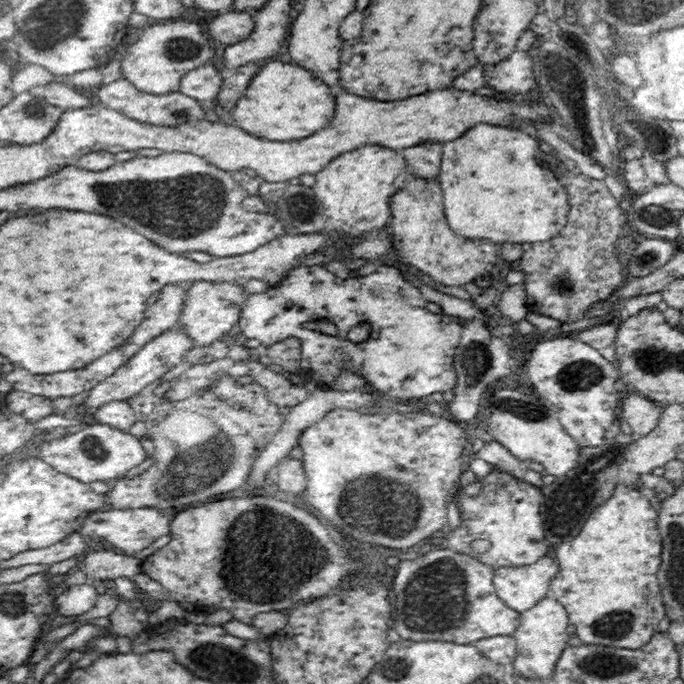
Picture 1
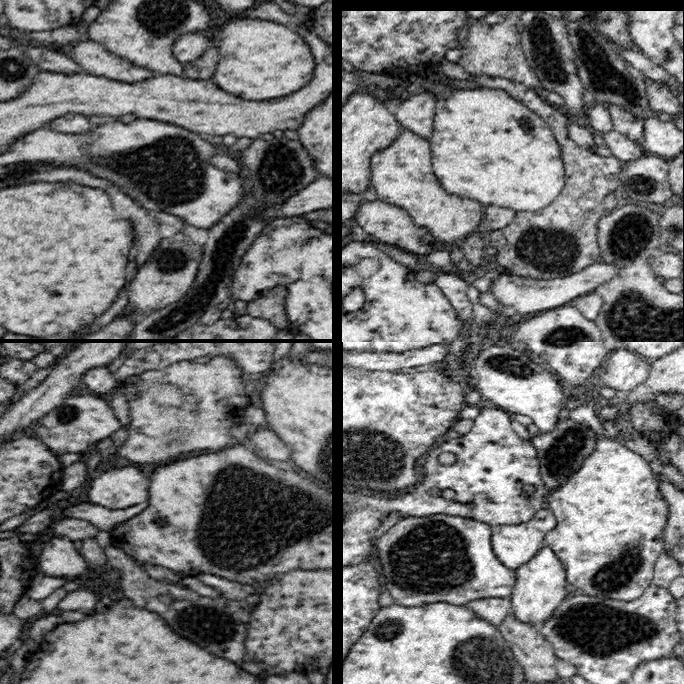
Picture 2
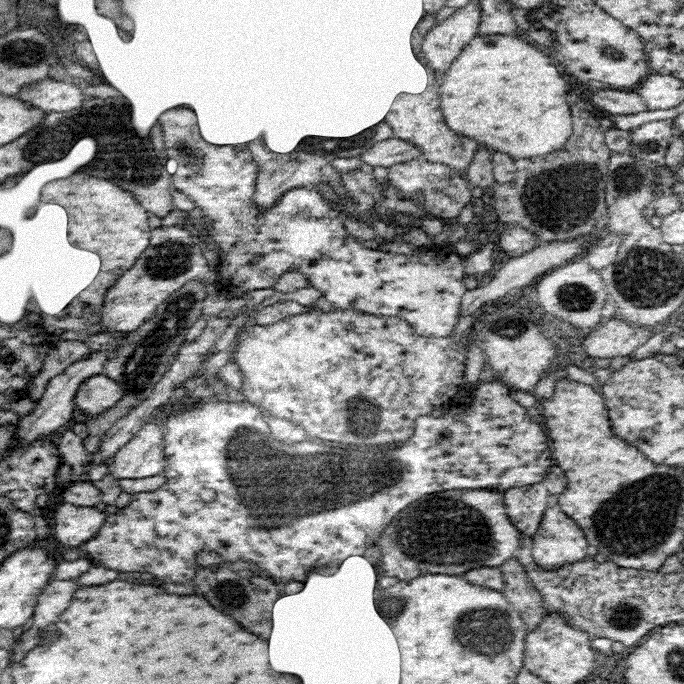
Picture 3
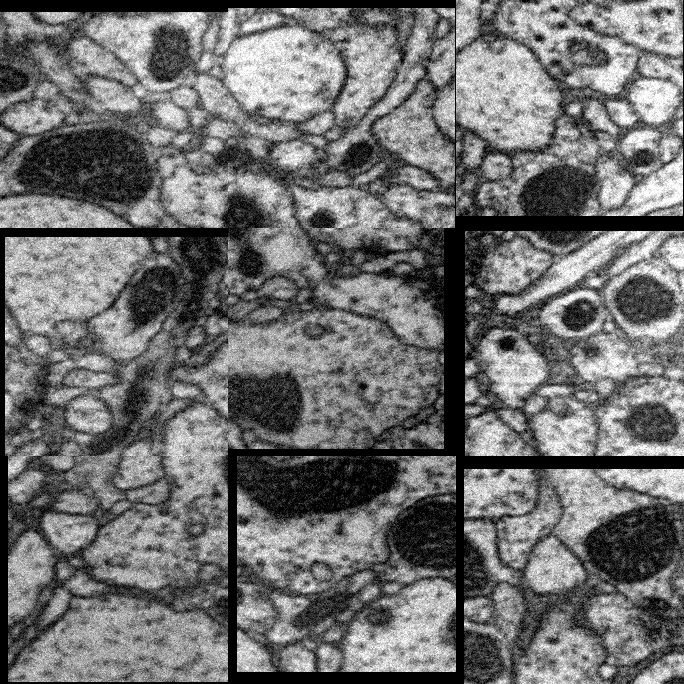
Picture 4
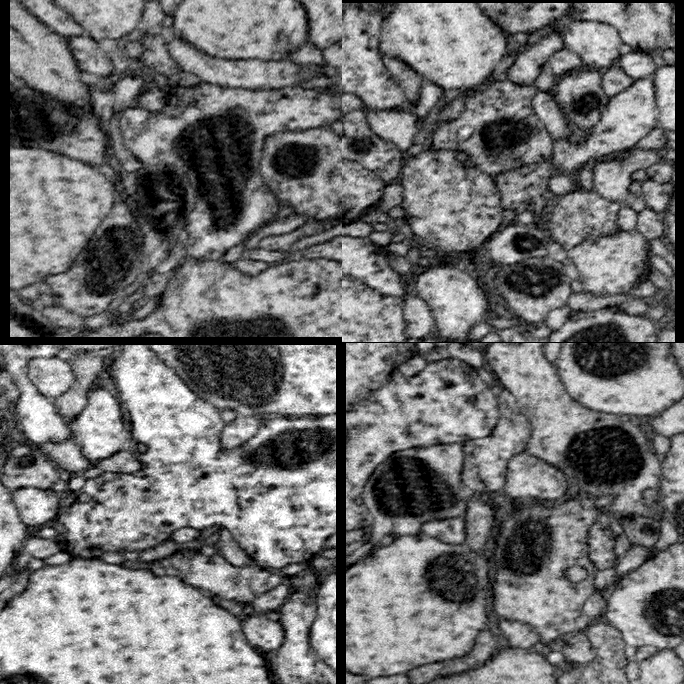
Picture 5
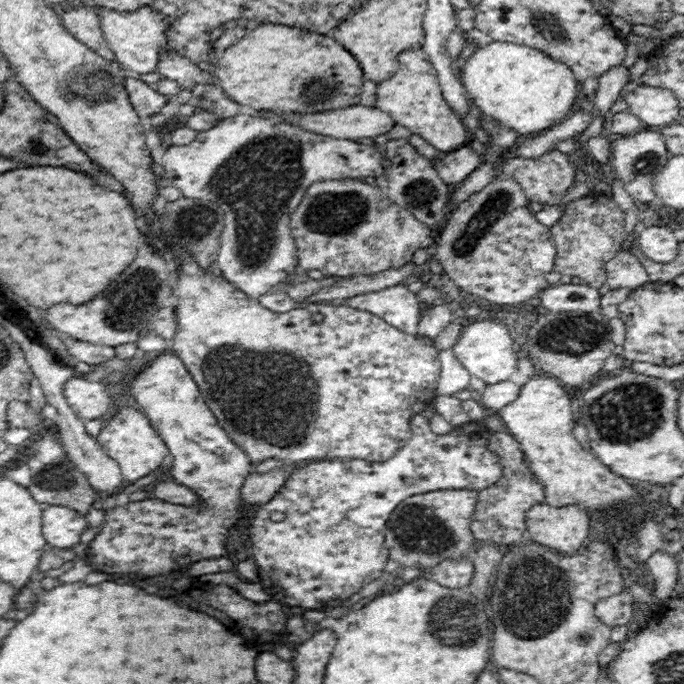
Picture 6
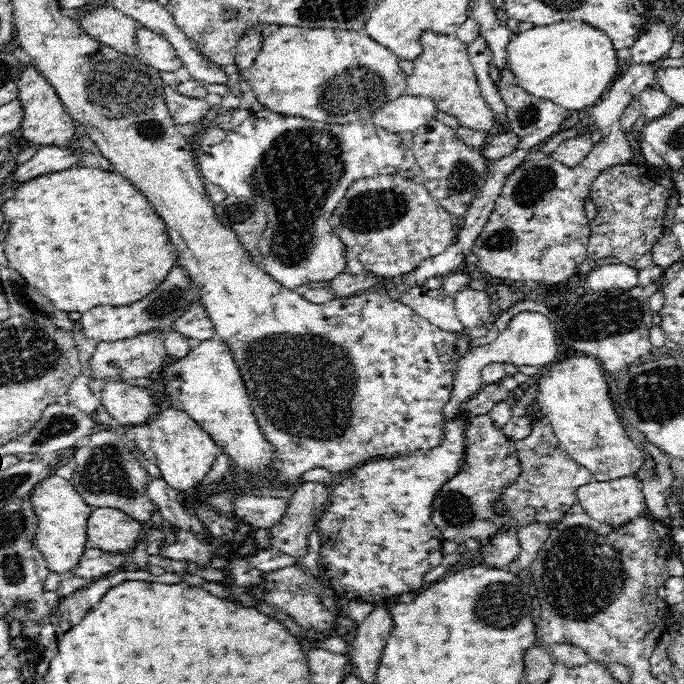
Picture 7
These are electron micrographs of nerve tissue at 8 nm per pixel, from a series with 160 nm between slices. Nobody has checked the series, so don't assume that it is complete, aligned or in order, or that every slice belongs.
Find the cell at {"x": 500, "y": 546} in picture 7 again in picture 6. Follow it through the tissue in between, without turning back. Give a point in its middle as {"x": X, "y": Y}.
{"x": 452, "y": 574}

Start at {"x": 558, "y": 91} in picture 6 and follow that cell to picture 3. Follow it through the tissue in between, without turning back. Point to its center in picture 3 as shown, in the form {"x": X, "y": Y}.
{"x": 504, "y": 92}

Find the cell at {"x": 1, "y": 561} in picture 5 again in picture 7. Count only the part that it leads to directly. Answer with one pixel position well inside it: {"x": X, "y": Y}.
{"x": 63, "y": 515}

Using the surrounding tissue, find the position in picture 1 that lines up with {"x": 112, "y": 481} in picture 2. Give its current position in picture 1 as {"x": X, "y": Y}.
{"x": 131, "y": 513}

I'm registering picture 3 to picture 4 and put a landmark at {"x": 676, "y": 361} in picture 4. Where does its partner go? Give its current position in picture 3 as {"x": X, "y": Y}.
{"x": 676, "y": 334}

